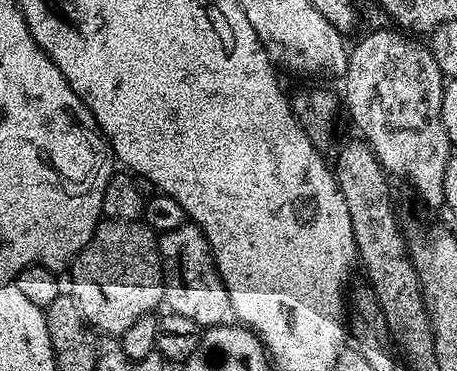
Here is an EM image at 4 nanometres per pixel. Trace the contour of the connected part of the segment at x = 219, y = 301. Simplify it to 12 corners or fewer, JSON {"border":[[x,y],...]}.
{"border":[[198,225],[158,234],[166,308],[200,327],[232,316]]}

